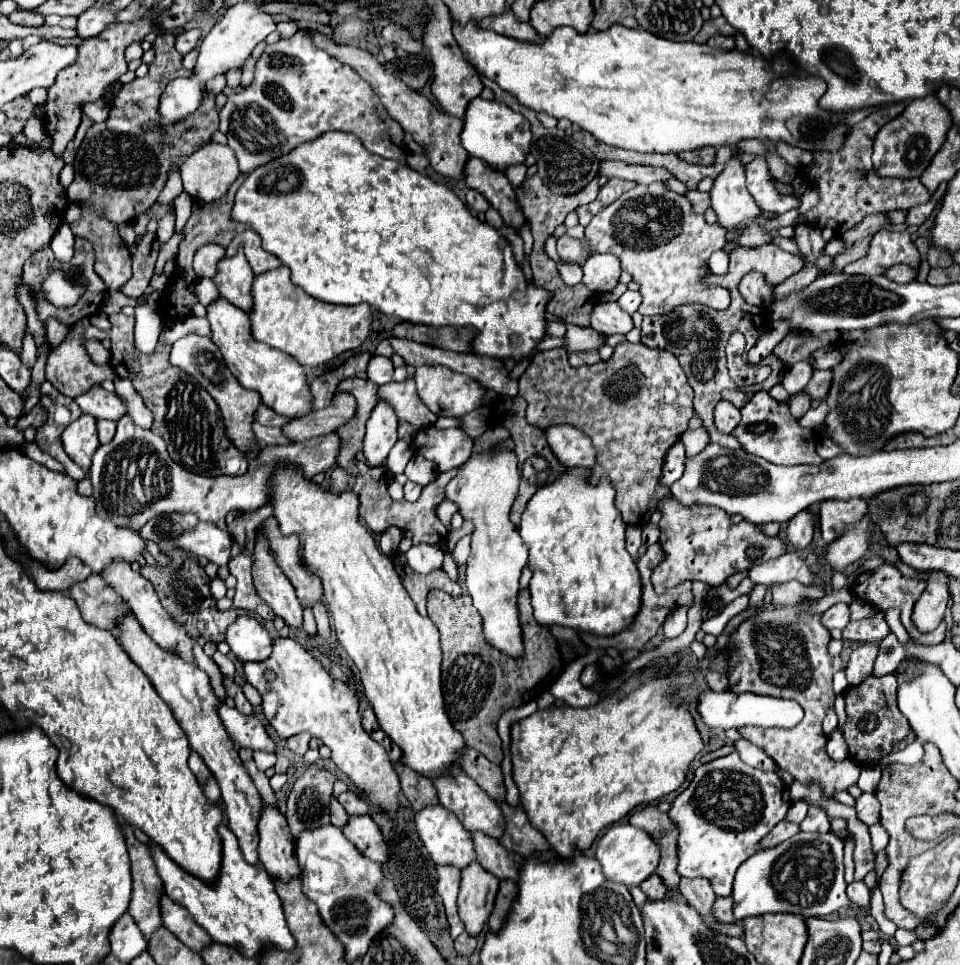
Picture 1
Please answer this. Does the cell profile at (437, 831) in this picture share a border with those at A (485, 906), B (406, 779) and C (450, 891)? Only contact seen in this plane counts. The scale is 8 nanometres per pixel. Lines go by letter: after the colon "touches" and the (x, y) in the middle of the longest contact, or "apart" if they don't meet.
A: touches (467, 865)
B: touches (426, 806)
C: touches (449, 865)

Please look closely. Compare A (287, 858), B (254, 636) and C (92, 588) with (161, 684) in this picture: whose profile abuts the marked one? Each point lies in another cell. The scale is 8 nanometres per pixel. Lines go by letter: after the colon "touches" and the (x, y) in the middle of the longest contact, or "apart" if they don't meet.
A: touches (258, 833)
B: apart
C: touches (116, 621)

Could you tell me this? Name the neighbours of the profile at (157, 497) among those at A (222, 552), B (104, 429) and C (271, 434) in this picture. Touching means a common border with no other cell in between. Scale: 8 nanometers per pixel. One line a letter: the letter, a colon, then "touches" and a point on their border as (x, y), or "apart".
A: touches (213, 523)
B: touches (112, 437)
C: touches (277, 445)

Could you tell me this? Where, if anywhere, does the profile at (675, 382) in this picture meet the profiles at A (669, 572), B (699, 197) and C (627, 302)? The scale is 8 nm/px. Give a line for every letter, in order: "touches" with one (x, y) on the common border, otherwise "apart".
A: touches (663, 500)
B: apart
C: apart

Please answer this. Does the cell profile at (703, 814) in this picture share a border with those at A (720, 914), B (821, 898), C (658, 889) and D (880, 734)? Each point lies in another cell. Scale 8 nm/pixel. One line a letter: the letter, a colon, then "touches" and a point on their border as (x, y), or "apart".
A: touches (723, 896)
B: touches (737, 868)
C: apart
D: apart

